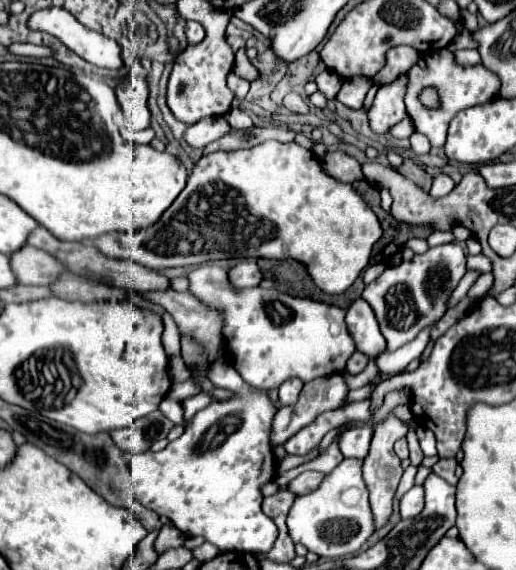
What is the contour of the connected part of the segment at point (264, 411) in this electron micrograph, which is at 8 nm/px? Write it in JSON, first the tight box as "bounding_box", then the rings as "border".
{"bounding_box":[130,344,276,552],"border":[[[202,344],[204,351],[208,353],[211,366],[206,370],[208,380],[218,386],[232,392],[228,400],[212,402],[204,410],[200,410],[192,422],[186,426],[184,434],[170,442],[160,452],[144,452],[134,454],[130,458],[132,466],[132,492],[140,504],[146,508],[158,512],[160,516],[168,516],[174,526],[188,536],[202,536],[206,542],[220,548],[220,552],[270,552],[274,540],[276,540],[276,524],[268,520],[268,516],[262,512],[262,492],[260,486],[270,482],[276,474],[276,460],[272,456],[272,446],[268,444],[268,428],[272,424],[272,416],[276,414],[276,404],[270,400],[268,392],[252,388],[242,380],[242,376],[232,366],[232,360],[222,350],[225,344]]]}

